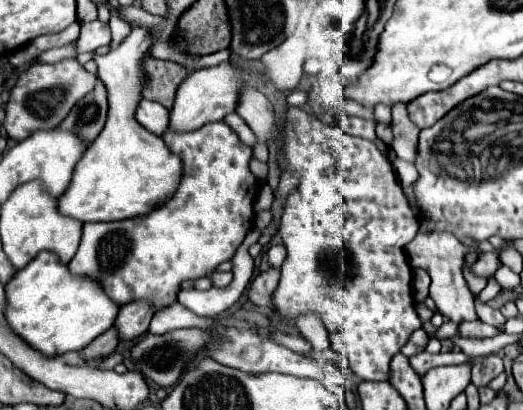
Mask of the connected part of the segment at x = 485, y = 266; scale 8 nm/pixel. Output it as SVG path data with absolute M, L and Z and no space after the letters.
M500 250L482 252L480 258L478 258L478 262L472 266L472 272L478 274L478 276L484 276L484 278L492 276L492 274L502 266L502 262L500 262L500 258L498 258L498 252L500 252Z

